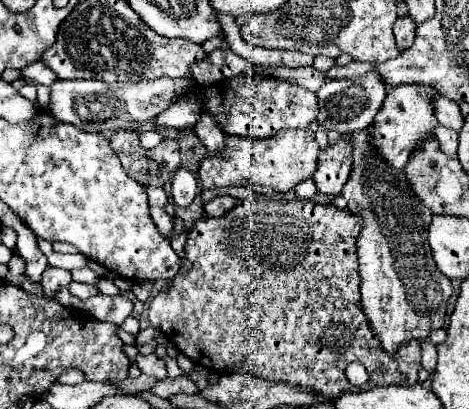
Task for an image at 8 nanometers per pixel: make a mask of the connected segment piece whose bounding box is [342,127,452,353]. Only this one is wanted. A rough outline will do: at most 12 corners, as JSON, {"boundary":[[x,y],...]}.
{"boundary":[[350,135],[362,309],[386,353],[444,325],[432,211]]}

